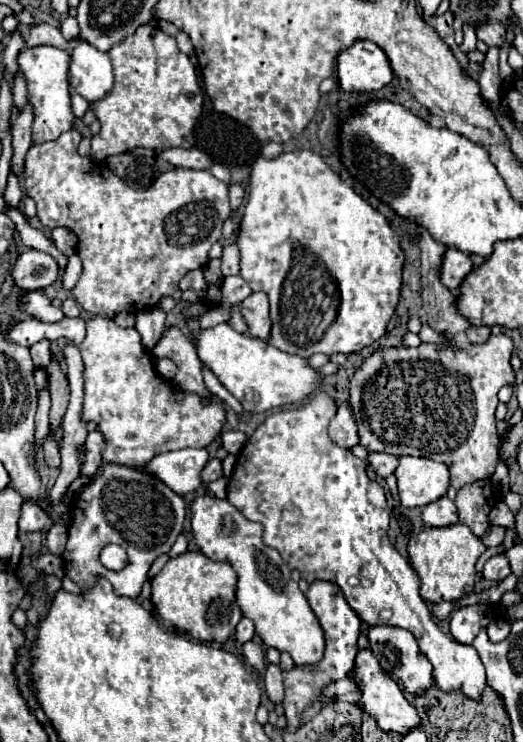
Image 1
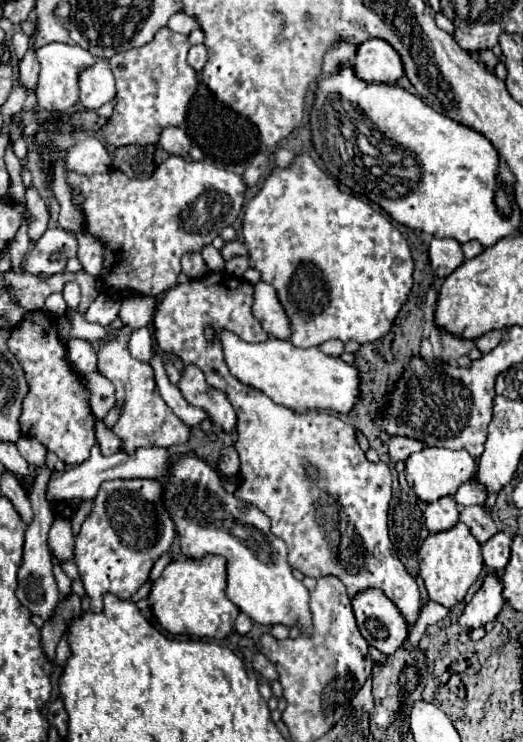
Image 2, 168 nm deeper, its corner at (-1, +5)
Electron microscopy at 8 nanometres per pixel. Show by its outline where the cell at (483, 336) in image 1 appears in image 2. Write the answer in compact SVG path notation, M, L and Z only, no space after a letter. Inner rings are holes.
M489 330L489 332L485 332L483 336L479 336L475 340L475 346L485 354L485 352L493 350L499 342L501 342L501 332L499 330Z

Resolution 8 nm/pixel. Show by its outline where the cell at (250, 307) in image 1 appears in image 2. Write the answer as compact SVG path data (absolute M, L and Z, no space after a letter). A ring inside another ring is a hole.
M257 282L253 298L253 316L261 322L263 330L273 338L287 340L291 334L289 320L277 298L275 288L267 282Z

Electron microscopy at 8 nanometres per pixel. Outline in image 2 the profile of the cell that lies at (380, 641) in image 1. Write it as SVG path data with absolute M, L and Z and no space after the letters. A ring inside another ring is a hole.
M363 590L353 600L353 612L363 638L385 656L395 654L409 636L407 622L381 590Z

